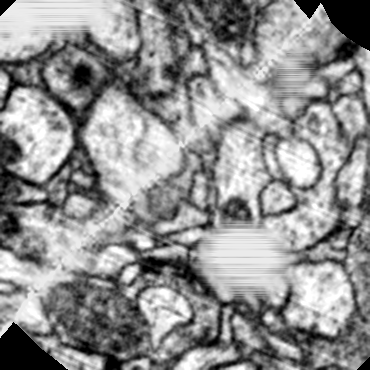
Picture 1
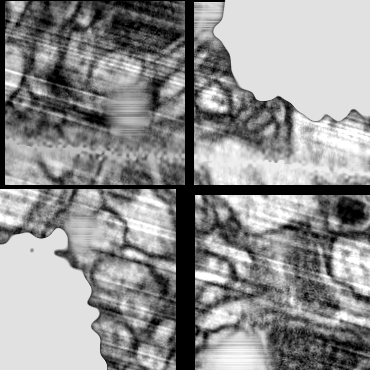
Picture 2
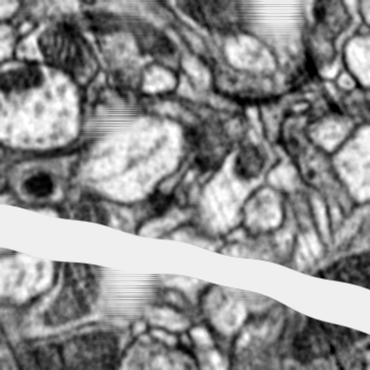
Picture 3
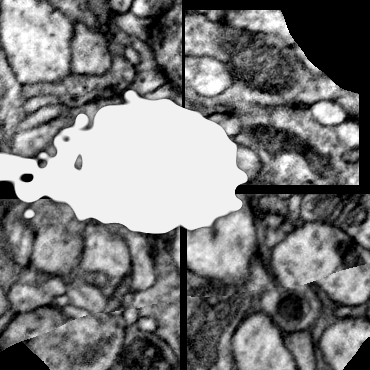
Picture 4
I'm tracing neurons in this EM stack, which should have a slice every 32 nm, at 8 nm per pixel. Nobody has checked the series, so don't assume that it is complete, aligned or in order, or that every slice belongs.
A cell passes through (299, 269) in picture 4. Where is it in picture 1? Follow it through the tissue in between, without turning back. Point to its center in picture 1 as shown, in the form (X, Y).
(33, 137)

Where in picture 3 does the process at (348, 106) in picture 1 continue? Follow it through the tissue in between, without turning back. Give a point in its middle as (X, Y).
(263, 331)

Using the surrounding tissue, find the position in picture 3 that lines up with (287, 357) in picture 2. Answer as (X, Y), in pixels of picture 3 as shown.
(97, 363)

